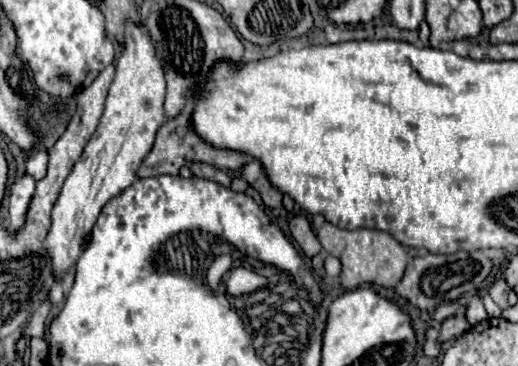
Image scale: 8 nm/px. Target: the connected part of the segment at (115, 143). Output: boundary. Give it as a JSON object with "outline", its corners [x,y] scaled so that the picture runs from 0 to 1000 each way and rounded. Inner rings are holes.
{"outline":[[[243,68],[243,112],[224,178],[224,205],[205,265],[205,298],[185,363],[178,369],[162,423],[131,478],[120,527],[100,571],[100,620],[89,648],[89,691],[100,713],[100,751],[108,768],[124,768],[154,691],[162,653],[178,631],[193,571],[224,538],[224,527],[251,511],[263,489],[263,467],[274,434],[290,418],[301,358],[317,325],[317,260],[320,221],[309,172],[297,150],[297,123],[282,68]]]}

